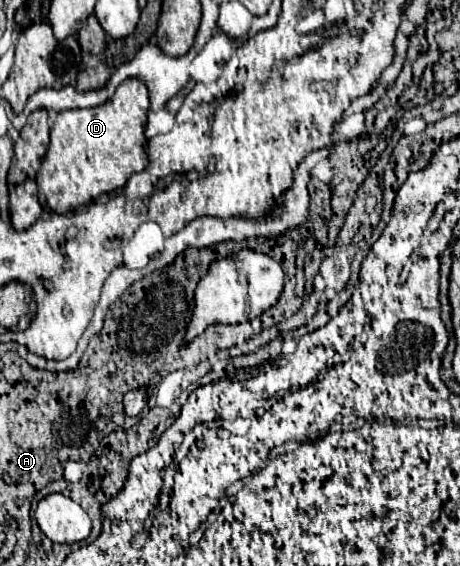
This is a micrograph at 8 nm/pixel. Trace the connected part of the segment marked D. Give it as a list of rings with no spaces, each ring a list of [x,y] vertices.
[[[127,78],[105,104],[75,108],[57,114],[51,128],[51,144],[37,172],[39,202],[43,208],[67,214],[81,204],[95,202],[101,194],[123,188],[131,174],[141,172],[147,158],[145,124],[149,92],[139,78]]]

